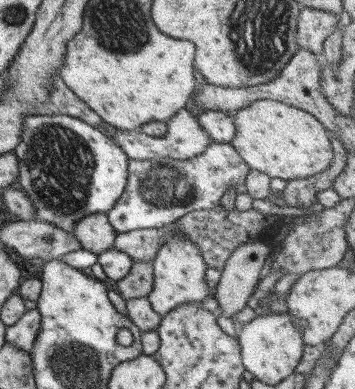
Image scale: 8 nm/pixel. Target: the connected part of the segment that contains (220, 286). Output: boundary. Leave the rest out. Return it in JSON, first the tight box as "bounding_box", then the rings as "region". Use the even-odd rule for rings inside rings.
{"bounding_box":[214,241,270,318],"region":[[[261,241],[238,244],[223,264],[219,282],[214,288],[218,314],[231,318],[240,312],[253,294],[258,275],[270,246]]]}

